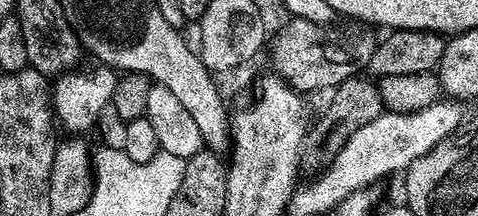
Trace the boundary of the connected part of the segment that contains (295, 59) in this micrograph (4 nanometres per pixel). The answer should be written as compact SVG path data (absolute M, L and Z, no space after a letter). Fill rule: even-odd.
M290 17L287 22L275 37L273 34L268 45L268 53L270 49L270 61L274 64L273 72L284 78L293 89L333 90L348 78L359 76L372 59L376 38L370 34L373 32L369 28L359 28L362 29L359 33L345 33L342 29L334 29L333 24L317 25L299 17Z

